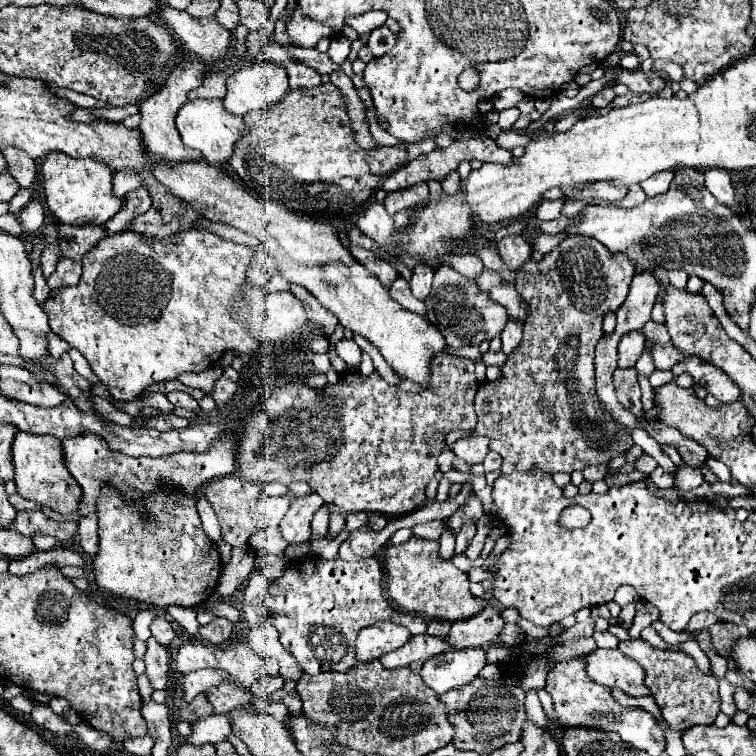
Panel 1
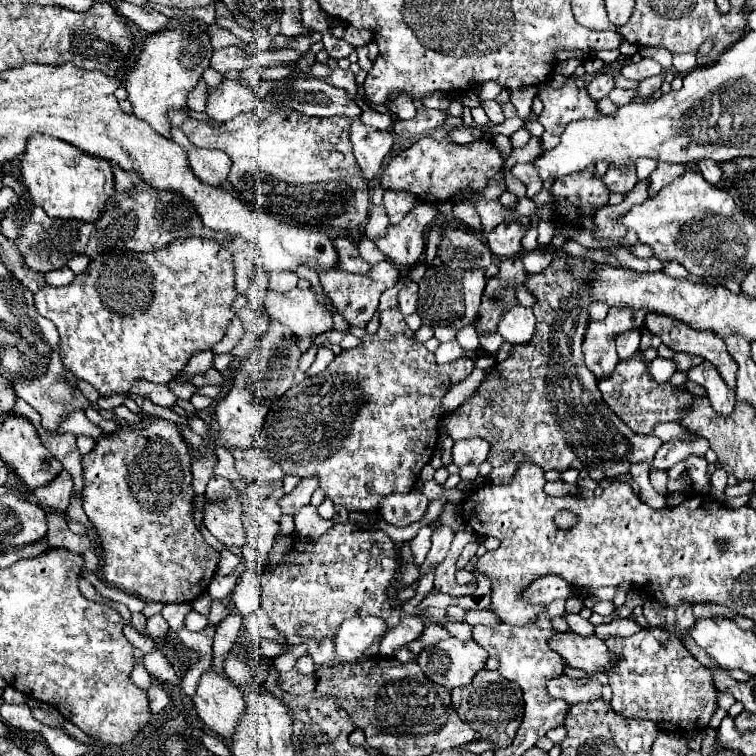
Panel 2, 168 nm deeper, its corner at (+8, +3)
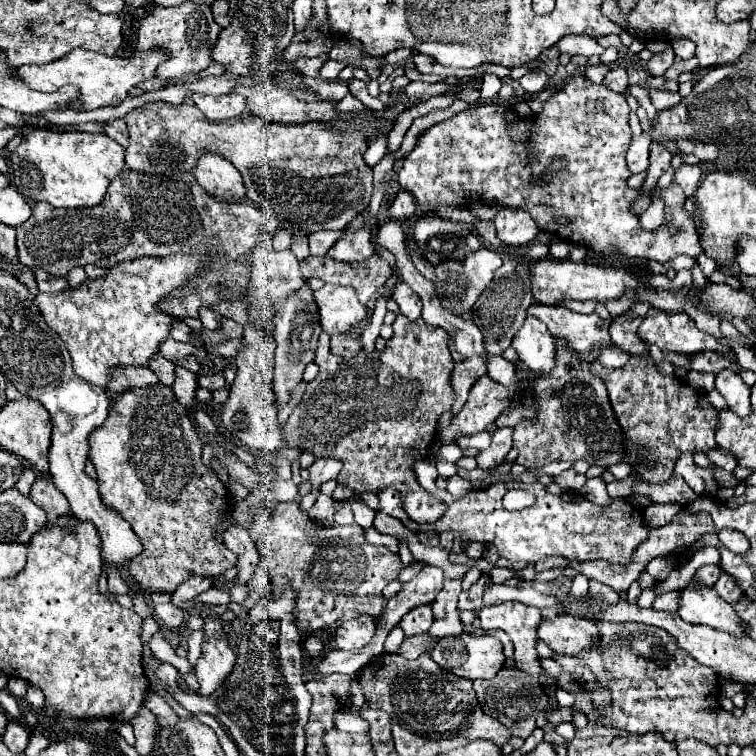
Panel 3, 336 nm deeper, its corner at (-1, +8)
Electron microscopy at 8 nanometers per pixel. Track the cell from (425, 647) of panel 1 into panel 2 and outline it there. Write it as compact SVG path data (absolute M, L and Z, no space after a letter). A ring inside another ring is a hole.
M419 616L403 618L397 626L393 626L393 628L385 634L385 638L383 638L383 642L381 642L379 654L385 656L385 658L391 658L395 648L407 646L409 642L413 642L415 638L419 638L421 632L423 632L423 628L425 628L425 624L421 622Z

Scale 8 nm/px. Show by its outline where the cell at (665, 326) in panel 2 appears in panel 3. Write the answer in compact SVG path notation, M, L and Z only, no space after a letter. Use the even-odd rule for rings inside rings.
M650 309L640 325L640 337L646 343L656 343L666 351L684 355L716 351L722 353L722 357L726 357L728 361L738 363L736 353L730 347L718 343L716 337L700 331L686 313L658 313L658 309Z

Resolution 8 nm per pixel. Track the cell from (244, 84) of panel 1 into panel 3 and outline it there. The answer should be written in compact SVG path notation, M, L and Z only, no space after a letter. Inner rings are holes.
M194 93L192 95L194 105L210 119L210 121L224 121L238 117L246 109L246 97L238 93L228 95L204 95Z

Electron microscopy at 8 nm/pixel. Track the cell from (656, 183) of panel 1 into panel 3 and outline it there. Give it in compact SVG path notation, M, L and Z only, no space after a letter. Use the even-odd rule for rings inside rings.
M682 163L674 171L674 183L682 187L682 191L686 193L686 197L690 197L690 193L694 193L694 189L698 187L698 181L700 179L702 179L702 169L698 165Z

